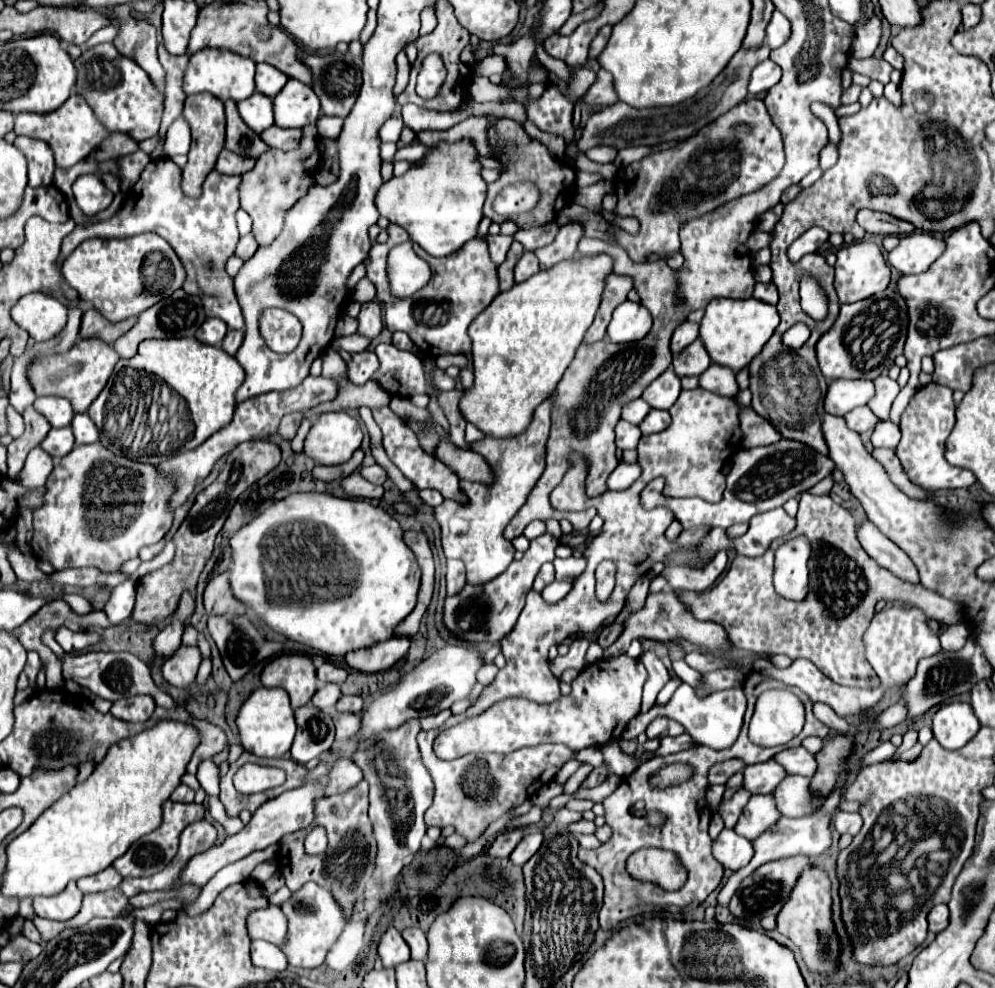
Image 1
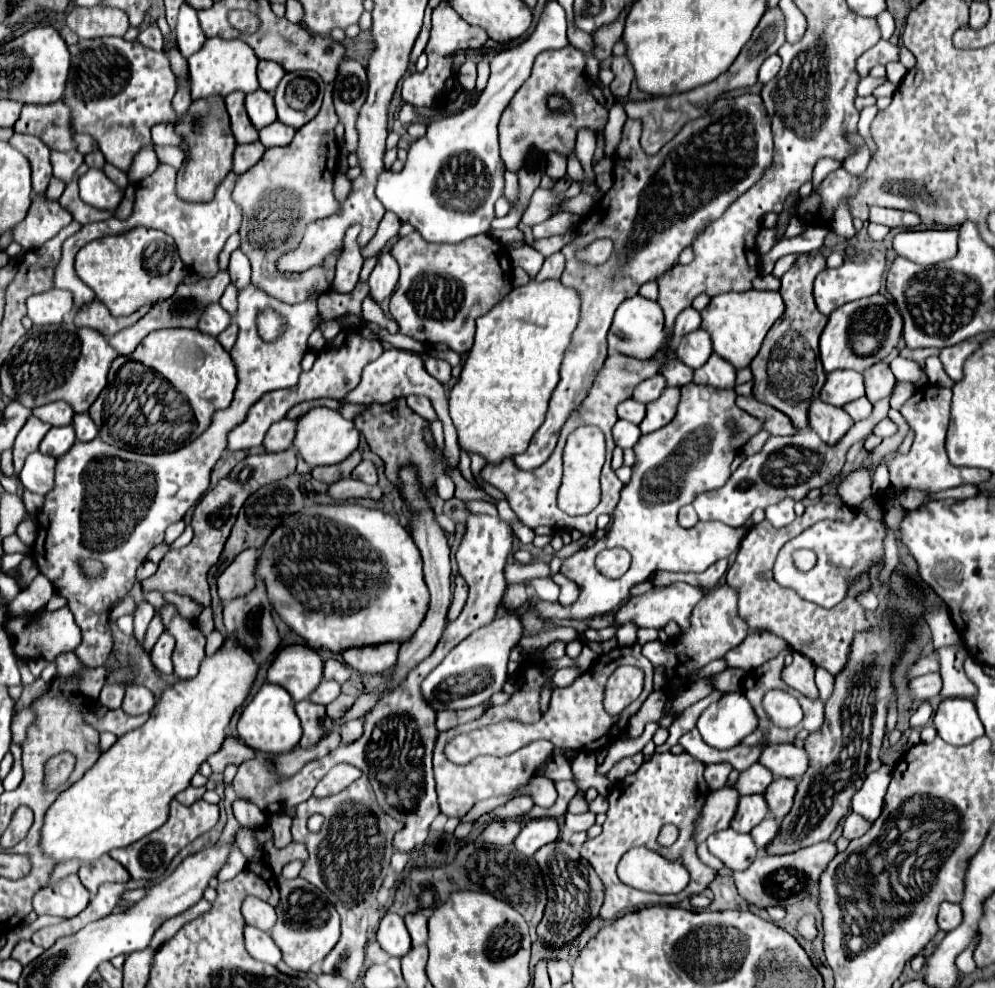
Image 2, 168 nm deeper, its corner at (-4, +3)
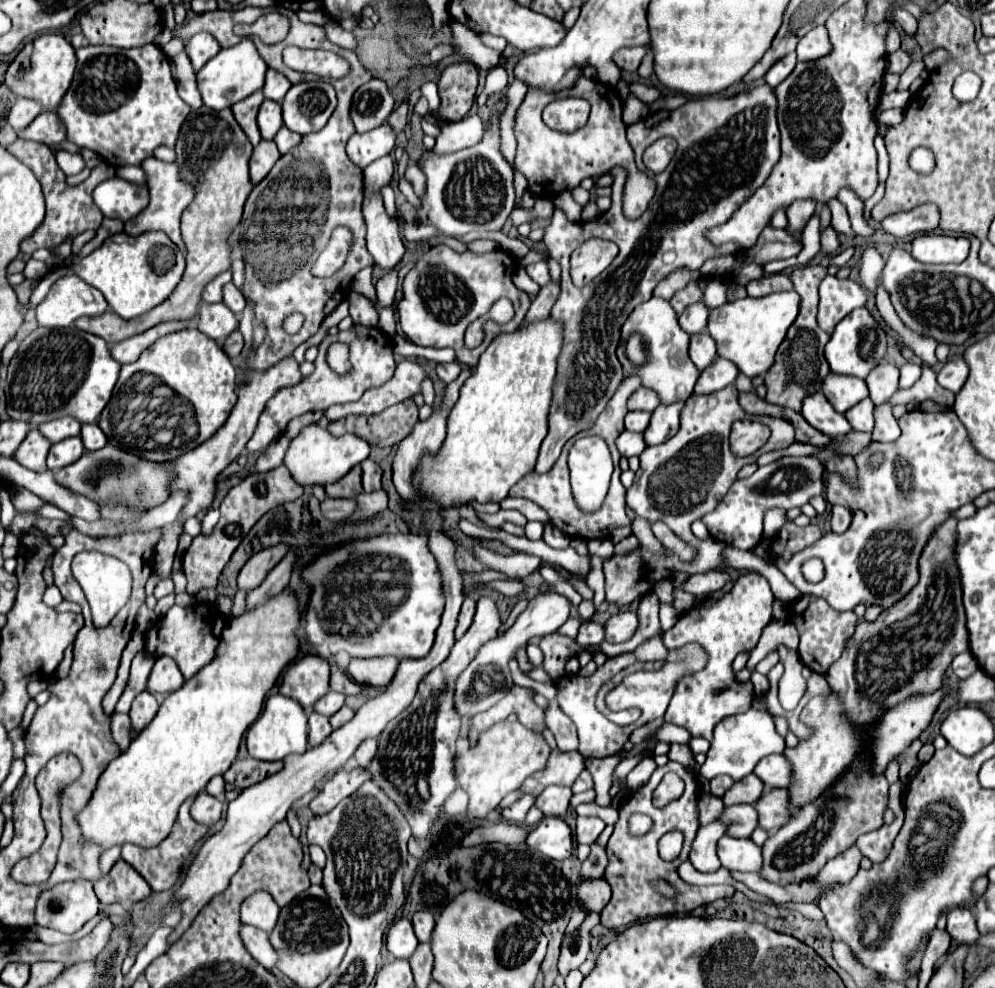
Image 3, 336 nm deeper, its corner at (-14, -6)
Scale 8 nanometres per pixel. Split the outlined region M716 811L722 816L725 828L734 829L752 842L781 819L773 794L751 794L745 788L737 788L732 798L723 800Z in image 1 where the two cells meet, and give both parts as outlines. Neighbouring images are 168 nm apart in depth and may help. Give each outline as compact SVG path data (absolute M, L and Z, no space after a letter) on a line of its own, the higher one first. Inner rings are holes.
M737 788L737 791L735 791L735 794L732 795L729 801L723 800L720 805L718 805L716 811L722 816L725 828L735 828L735 824L737 824L741 813L743 813L743 809L747 806L750 797L752 797L750 791L745 788Z
M752 794L734 831L749 841L755 841L765 831L772 829L781 819L773 794Z

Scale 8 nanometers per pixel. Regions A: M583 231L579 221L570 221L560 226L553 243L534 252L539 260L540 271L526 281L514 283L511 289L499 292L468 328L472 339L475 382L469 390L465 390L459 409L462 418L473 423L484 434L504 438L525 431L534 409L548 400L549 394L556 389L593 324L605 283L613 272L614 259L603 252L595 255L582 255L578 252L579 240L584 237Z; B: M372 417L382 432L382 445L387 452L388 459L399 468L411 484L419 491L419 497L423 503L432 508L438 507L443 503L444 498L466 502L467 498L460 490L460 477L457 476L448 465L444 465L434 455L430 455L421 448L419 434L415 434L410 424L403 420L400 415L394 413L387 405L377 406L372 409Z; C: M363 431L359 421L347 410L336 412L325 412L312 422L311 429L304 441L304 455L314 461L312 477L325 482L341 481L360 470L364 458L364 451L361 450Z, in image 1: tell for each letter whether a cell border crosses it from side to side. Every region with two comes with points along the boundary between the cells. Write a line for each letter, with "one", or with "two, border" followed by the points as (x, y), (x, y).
A: two, border (578, 252), (559, 261), (540, 270)
B: two, border (419, 490), (422, 488), (434, 488), (444, 497)
C: two, border (360, 448), (346, 461), (339, 464), (315, 464)

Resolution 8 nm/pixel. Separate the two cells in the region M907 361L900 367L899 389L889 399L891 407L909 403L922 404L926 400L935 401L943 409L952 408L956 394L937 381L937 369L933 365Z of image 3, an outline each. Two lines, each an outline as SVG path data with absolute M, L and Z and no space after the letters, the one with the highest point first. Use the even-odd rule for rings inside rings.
M912 360L907 361L902 367L900 367L899 387L908 388L913 386L914 383L921 378L923 374L922 363L917 360L913 360L916 363L911 363Z
M922 364L923 374L913 386L899 388L889 399L891 407L907 405L909 403L922 404L926 400L935 401L943 409L952 408L956 394L944 387L937 381L937 369L933 365Z

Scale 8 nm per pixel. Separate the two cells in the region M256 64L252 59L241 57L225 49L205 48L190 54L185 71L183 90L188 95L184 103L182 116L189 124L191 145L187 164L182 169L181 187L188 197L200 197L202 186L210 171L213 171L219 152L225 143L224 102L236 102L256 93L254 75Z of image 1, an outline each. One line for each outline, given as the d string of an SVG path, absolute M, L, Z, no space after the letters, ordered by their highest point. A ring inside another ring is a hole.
M205 48L190 54L183 90L188 96L206 92L211 93L222 102L228 100L239 102L256 93L255 73L256 64L252 59L241 57L241 55L225 49Z
M206 92L189 95L184 103L182 116L189 124L192 140L188 152L189 159L182 169L181 187L188 197L200 197L203 182L210 171L214 170L219 152L224 149L226 136L224 102Z

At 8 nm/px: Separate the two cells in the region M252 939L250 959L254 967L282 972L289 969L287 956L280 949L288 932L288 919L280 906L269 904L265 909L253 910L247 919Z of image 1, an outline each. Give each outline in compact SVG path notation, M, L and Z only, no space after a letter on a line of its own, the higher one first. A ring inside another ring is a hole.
M269 904L269 907L253 910L249 914L247 930L252 940L267 941L281 946L287 937L288 919L280 906Z
M252 940L250 959L254 967L269 971L282 972L289 969L287 956L280 949L280 946L267 941Z

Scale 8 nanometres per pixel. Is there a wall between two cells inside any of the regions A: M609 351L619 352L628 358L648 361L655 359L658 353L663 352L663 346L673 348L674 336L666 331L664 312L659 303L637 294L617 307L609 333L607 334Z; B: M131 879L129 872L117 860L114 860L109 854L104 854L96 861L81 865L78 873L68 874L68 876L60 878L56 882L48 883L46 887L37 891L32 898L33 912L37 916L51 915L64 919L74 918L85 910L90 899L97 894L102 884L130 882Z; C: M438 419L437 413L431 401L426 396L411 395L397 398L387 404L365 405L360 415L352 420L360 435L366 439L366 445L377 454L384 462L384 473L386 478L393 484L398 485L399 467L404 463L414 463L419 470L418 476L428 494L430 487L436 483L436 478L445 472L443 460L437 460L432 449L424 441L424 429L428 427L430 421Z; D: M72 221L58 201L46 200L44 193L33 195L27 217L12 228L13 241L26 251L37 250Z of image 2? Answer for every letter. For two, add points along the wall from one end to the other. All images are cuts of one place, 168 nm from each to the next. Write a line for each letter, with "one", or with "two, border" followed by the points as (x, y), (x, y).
A: one
B: two, border (78, 873), (77, 875), (82, 885), (92, 896)
C: two, border (406, 397), (406, 403), (428, 422)
D: one

